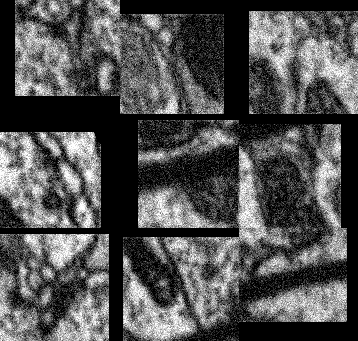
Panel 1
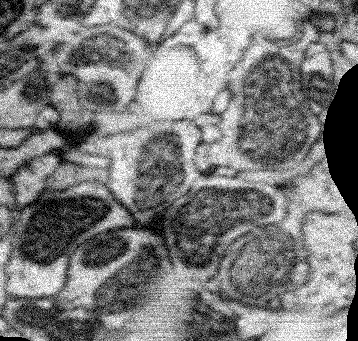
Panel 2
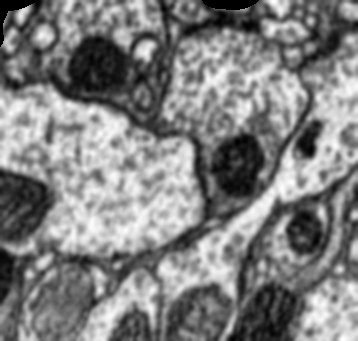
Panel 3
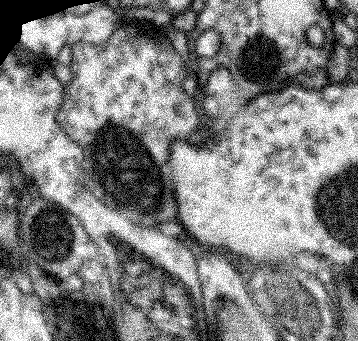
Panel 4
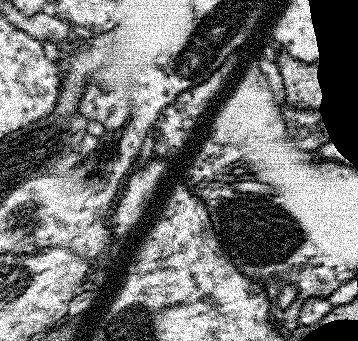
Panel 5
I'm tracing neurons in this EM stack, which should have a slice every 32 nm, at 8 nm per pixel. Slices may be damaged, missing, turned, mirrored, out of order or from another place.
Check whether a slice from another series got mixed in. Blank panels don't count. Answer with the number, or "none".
2

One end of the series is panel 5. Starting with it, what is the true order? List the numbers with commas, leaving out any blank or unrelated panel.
5, 1, 3, 4

